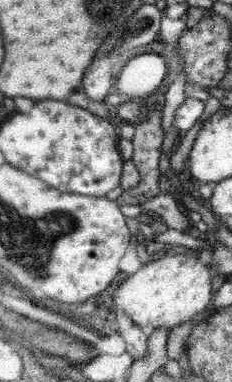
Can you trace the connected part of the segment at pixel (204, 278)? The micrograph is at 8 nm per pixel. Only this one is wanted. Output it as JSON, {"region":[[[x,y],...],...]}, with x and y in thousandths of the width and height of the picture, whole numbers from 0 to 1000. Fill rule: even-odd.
{"region":[[[780,662],[638,686],[573,720],[534,723],[487,775],[491,819],[522,806],[634,874],[677,859],[741,861],[871,819],[909,791],[914,707],[879,673]]]}

